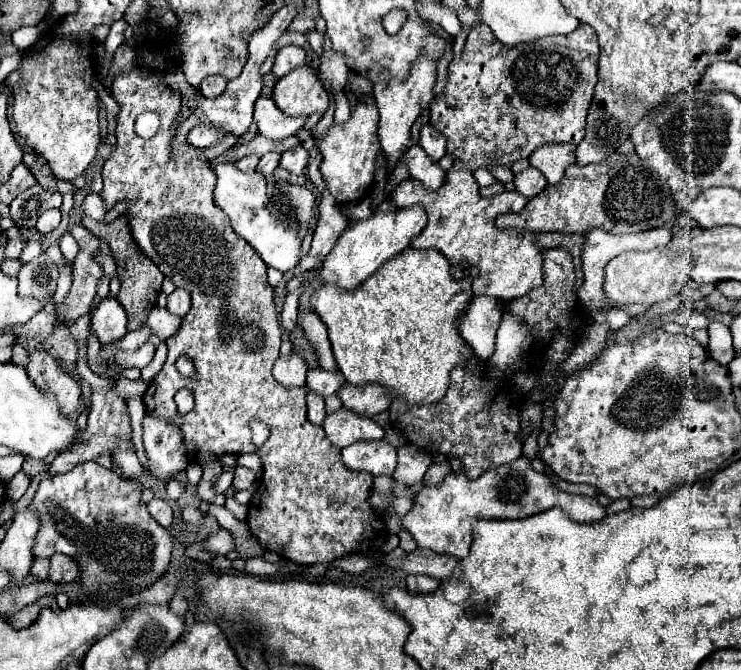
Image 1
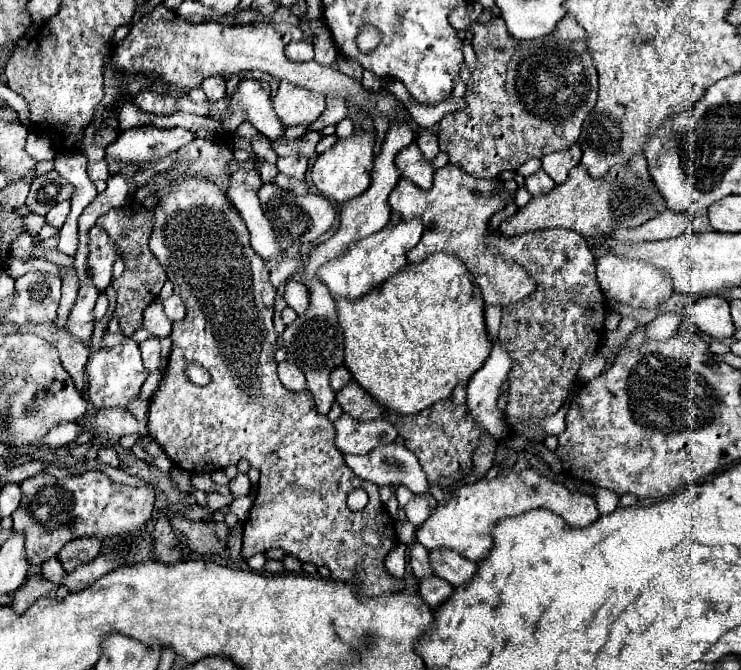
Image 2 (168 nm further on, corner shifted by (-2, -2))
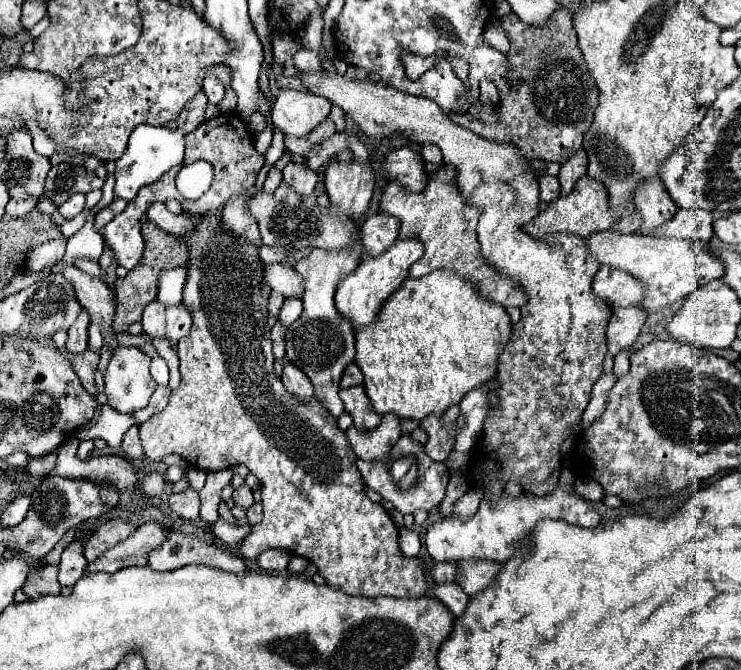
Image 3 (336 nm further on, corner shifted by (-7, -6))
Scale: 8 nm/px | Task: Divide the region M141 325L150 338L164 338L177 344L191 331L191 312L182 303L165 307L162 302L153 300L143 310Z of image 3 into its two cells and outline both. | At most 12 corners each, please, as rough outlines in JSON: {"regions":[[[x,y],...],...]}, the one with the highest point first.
{"regions":[[[153,300],[143,310],[141,325],[150,338],[166,336],[166,307]],[[184,304],[166,307],[166,336],[172,344],[189,335],[191,312]]]}

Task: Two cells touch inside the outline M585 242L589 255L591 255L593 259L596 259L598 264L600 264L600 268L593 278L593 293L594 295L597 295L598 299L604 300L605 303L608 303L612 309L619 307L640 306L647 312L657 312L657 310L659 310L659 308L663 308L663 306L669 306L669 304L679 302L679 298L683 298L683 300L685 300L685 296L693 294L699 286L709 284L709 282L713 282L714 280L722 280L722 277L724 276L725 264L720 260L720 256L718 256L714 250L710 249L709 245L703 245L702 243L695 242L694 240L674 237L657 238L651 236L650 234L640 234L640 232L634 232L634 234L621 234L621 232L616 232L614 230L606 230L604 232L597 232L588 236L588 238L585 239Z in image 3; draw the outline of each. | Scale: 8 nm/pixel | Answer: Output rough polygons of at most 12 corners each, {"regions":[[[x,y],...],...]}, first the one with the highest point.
{"regions":[[[597,232],[598,264],[645,284],[657,312],[722,280],[709,245],[650,234]],[[600,265],[594,295],[612,309],[640,306],[645,284]]]}

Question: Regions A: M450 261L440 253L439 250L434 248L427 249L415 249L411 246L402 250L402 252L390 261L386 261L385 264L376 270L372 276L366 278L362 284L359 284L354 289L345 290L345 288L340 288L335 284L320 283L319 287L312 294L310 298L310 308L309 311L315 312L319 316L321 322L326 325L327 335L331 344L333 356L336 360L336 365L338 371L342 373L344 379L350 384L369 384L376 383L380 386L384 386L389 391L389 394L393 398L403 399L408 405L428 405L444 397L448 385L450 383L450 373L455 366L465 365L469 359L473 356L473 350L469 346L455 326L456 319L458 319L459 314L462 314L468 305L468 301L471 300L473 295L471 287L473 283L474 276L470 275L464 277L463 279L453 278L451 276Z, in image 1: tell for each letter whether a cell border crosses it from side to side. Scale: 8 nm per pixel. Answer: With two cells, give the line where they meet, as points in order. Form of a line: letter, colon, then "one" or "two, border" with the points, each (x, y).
A: one

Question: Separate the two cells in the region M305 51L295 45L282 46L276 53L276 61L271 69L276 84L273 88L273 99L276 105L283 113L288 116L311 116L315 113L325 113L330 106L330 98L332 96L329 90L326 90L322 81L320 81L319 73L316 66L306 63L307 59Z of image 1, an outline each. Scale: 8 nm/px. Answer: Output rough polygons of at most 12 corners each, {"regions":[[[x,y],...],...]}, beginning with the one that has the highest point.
{"regions":[[[282,46],[271,69],[276,81],[307,62],[305,51]],[[305,63],[276,81],[273,99],[288,116],[325,113],[332,94]]]}

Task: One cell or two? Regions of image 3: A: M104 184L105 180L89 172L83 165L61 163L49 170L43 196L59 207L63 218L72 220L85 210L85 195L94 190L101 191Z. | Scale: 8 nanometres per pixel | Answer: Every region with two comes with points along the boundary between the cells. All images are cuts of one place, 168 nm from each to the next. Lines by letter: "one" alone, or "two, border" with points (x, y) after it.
A: two, border (85, 194), (73, 193), (57, 206)

